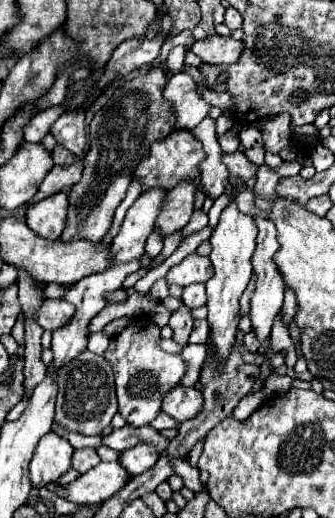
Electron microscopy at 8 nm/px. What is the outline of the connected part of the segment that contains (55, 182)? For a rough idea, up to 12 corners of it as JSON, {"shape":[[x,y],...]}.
{"shape":[[82,161],[54,167],[44,177],[34,205],[50,195],[70,189],[82,175]]}

